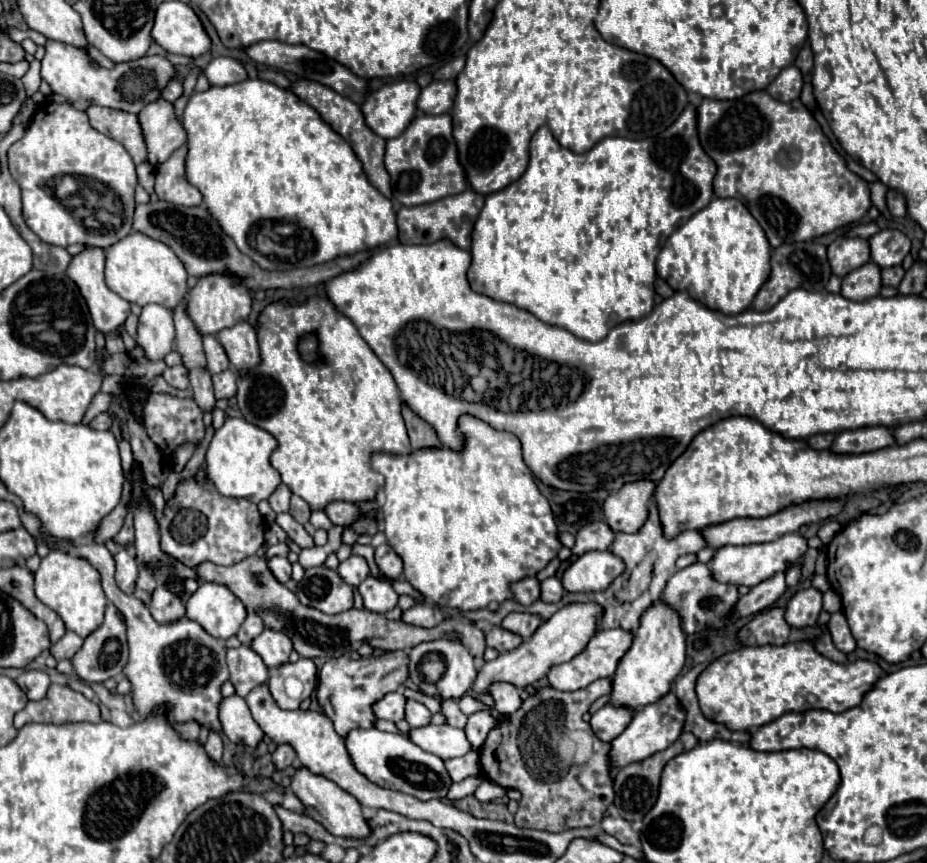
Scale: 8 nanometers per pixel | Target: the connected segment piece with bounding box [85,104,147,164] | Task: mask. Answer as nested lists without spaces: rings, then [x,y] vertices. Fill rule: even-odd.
[[[91,104],[85,112],[89,116],[91,126],[97,132],[121,142],[125,146],[125,150],[131,154],[135,164],[141,164],[147,160],[145,142],[143,142],[141,128],[139,128],[135,114],[121,112],[115,108],[101,108],[97,104]]]

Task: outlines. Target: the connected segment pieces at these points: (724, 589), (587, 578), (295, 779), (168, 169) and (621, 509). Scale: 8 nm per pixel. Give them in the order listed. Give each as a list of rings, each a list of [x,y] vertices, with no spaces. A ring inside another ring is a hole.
[[[695,562],[695,564],[687,566],[687,568],[675,572],[669,578],[669,584],[665,586],[665,590],[661,594],[661,600],[679,614],[681,628],[683,628],[685,634],[699,634],[705,628],[725,626],[731,608],[739,600],[739,594],[737,594],[737,586],[715,582],[711,578],[711,570],[709,570],[707,564]],[[699,602],[701,602],[701,616],[699,616]]]
[[[609,550],[587,552],[563,572],[561,584],[567,592],[597,592],[607,588],[623,570],[623,560]]]
[[[299,764],[295,768],[295,774],[291,776],[291,790],[303,802],[307,816],[311,816],[319,824],[323,824],[333,836],[349,836],[349,838],[369,836],[369,826],[363,818],[361,804],[349,792],[345,792],[343,788],[333,784],[333,780],[329,780],[325,776],[317,776],[317,774],[309,772],[309,768]]]
[[[179,148],[167,162],[157,168],[155,194],[159,200],[171,204],[197,206],[201,204],[201,192],[185,180],[185,154],[187,150]]]
[[[635,480],[611,492],[603,504],[605,520],[613,532],[637,532],[647,518],[647,502],[655,490],[653,480]]]

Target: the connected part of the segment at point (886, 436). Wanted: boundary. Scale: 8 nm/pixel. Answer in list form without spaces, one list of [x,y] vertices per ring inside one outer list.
[[[885,426],[843,430],[835,436],[831,452],[835,454],[865,454],[881,448],[889,448],[895,444],[895,438]]]

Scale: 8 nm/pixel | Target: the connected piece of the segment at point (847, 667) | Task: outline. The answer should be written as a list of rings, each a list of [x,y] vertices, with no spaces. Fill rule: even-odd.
[[[799,640],[783,646],[745,646],[727,652],[699,674],[695,690],[703,716],[735,732],[769,724],[785,712],[805,712],[811,708],[843,712],[857,706],[879,676],[881,668],[873,662],[837,664],[815,652],[809,640]],[[807,694],[817,696],[815,706],[807,704]]]

